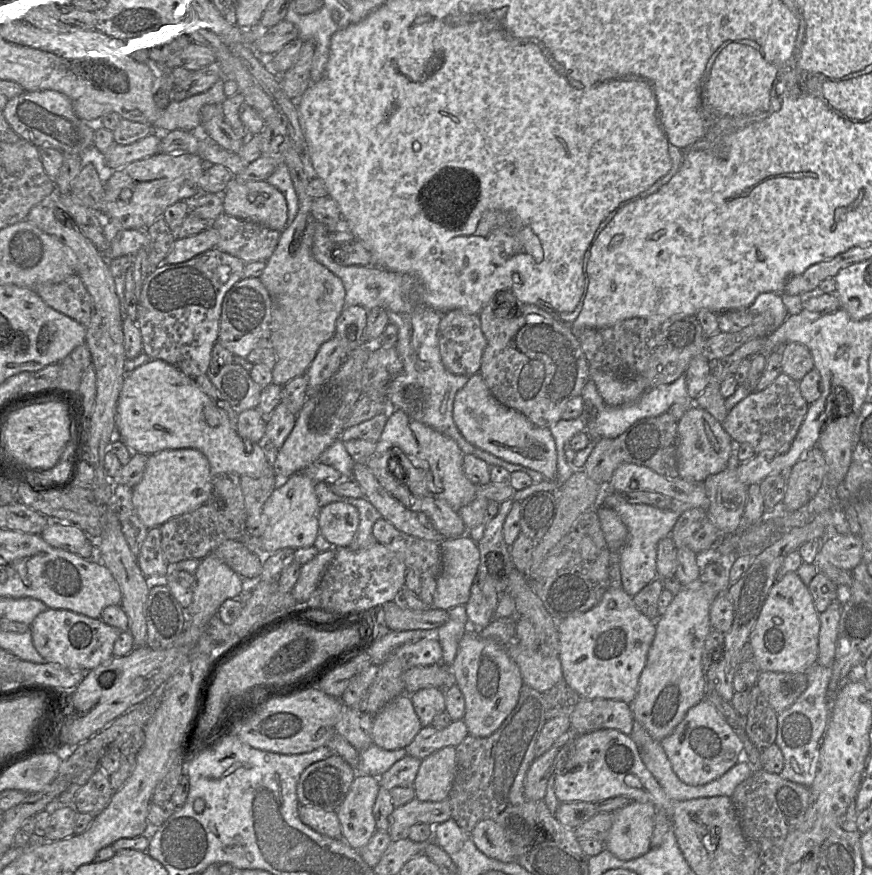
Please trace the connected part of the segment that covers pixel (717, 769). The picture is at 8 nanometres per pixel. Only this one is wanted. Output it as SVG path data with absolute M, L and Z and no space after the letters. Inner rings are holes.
M706 699L691 707L673 732L660 744L678 778L688 785L704 785L720 776L739 761L744 744L717 709Z

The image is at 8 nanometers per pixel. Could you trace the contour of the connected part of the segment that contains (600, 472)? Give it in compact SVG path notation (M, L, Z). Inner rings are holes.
M665 412L637 421L616 438L599 438L583 470L589 478L601 485L608 485L616 468L624 463L642 465L664 477L677 478L677 427L678 421Z

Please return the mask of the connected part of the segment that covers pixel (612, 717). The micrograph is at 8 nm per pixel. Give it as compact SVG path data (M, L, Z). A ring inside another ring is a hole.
M580 698L569 719L570 729L577 735L599 729L617 729L630 735L634 721L630 704L606 698Z

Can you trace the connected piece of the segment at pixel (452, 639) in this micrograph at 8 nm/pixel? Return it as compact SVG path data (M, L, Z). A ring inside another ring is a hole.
M464 605L449 609L448 616L448 620L437 629L436 638L442 648L441 663L450 667L457 654L459 641L469 628L469 623Z

